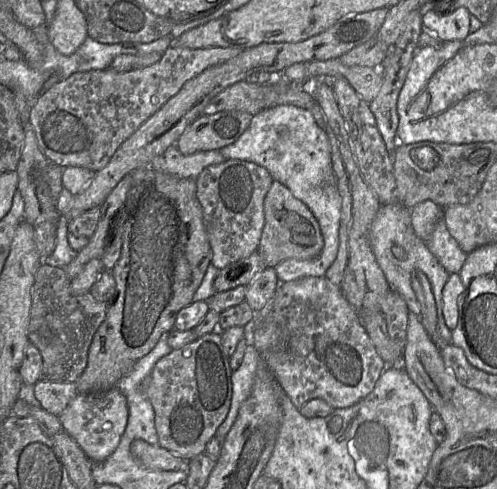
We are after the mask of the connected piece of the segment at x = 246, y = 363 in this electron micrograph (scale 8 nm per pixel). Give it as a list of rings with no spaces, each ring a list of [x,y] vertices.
[[[248,345],[240,367],[232,372],[231,406],[226,420],[217,429],[215,436],[219,440],[225,439],[237,418],[240,406],[250,396],[260,360],[260,353],[253,345]]]

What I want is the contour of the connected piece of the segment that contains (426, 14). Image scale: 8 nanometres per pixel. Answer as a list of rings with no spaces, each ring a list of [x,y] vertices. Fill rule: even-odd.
[[[427,7],[422,10],[423,29],[433,32],[443,41],[464,40],[470,33],[470,16],[465,7],[449,13],[439,13]]]

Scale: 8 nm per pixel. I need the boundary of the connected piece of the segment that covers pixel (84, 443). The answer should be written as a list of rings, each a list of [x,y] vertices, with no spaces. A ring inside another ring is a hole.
[[[116,387],[108,390],[77,394],[58,415],[63,431],[82,449],[92,463],[102,463],[119,445],[128,421],[128,405],[125,395]]]

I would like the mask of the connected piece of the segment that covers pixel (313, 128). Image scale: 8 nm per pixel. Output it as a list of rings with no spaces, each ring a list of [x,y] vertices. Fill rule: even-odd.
[[[294,105],[263,109],[253,115],[248,129],[233,144],[220,150],[190,155],[182,154],[173,144],[157,156],[150,167],[180,178],[196,179],[206,167],[226,159],[251,161],[267,169],[275,181],[285,185],[295,198],[309,207],[320,225],[324,241],[320,255],[311,260],[287,259],[280,262],[274,267],[279,281],[285,283],[305,276],[324,277],[338,254],[342,199],[335,184],[328,136],[318,126],[310,110]]]

